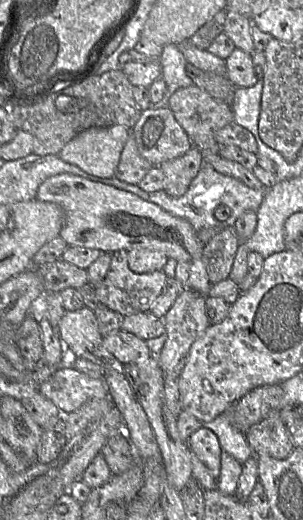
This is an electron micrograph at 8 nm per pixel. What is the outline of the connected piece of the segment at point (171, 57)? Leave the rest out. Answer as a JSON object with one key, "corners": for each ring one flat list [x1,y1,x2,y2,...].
{"corners":[[177,44,164,46,159,61,162,68,161,76,167,84,167,90,163,100,155,105,151,105,150,108,168,107,170,97,178,89,195,85,186,73,188,62]]}

